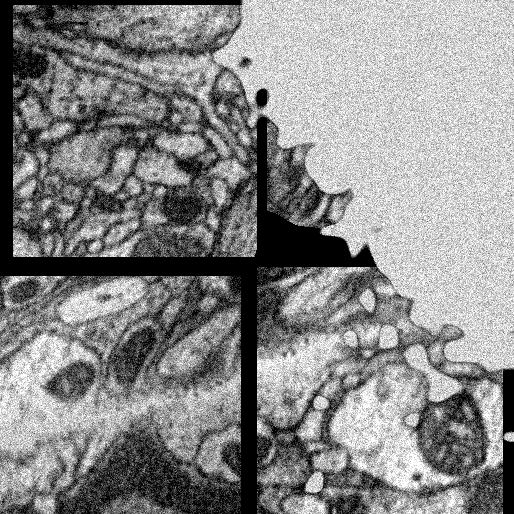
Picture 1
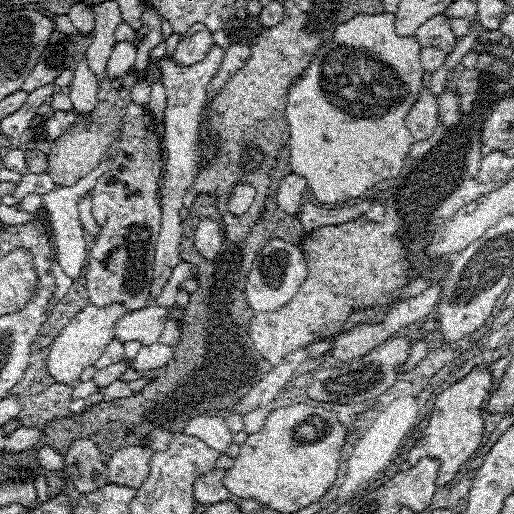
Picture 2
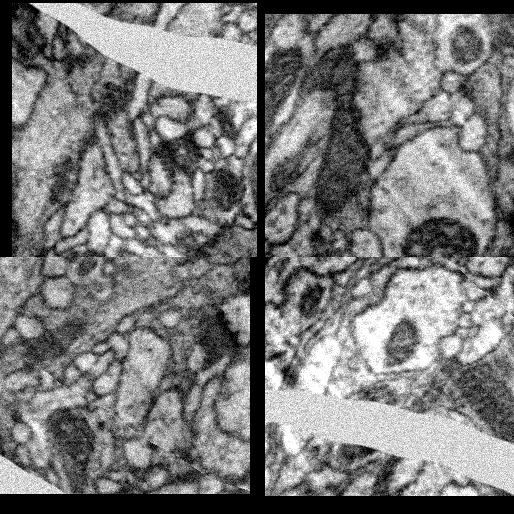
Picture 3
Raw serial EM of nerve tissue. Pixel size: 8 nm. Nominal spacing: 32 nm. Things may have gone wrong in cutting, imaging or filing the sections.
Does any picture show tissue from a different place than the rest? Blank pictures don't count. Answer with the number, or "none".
none

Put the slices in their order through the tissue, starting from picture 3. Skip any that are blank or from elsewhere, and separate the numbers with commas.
3, 1, 2

